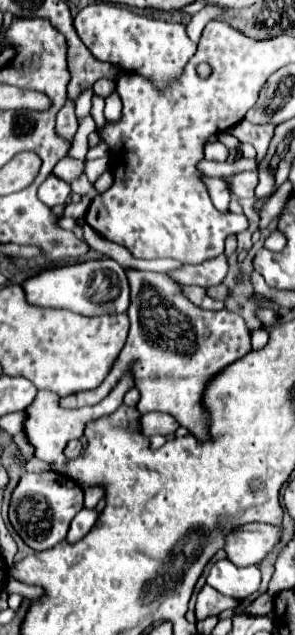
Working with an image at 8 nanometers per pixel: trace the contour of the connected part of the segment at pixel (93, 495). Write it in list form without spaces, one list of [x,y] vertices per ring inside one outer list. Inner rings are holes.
[[[91,485],[85,489],[85,507],[97,507],[97,503],[103,499],[103,487],[101,485]]]

